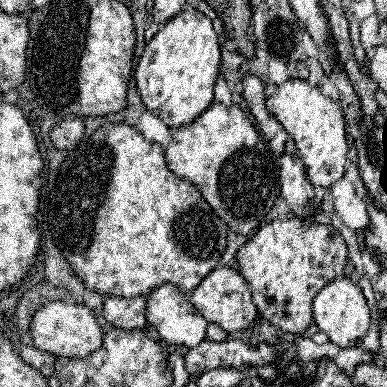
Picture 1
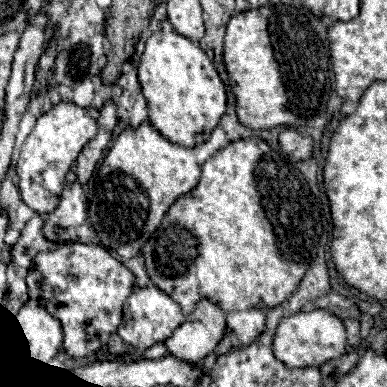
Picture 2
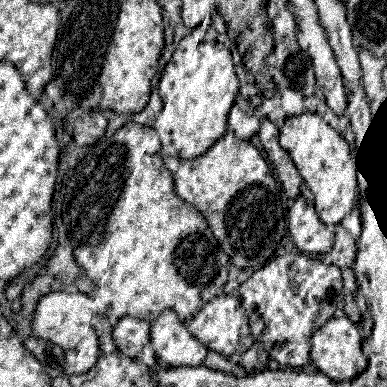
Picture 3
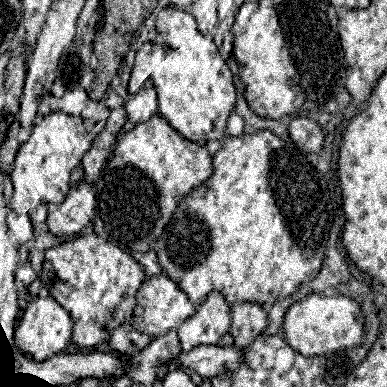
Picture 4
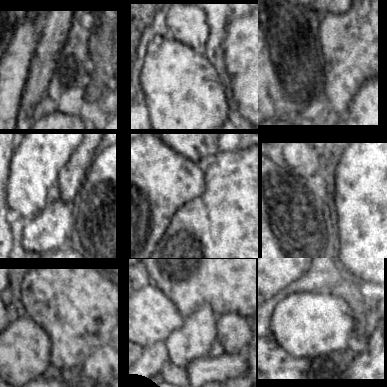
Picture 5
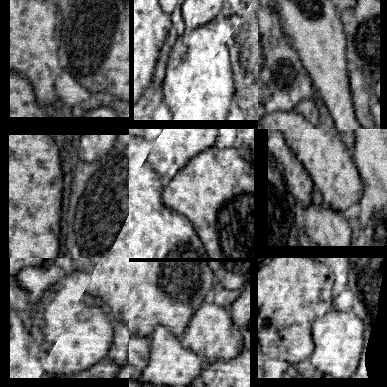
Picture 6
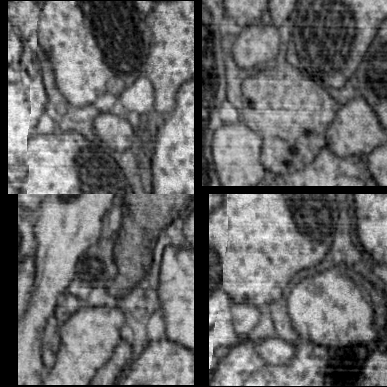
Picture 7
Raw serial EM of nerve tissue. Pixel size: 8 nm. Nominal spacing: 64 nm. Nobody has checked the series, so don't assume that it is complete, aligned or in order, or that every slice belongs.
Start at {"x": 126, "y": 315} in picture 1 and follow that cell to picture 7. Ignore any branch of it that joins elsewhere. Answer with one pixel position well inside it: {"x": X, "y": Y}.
{"x": 246, "y": 317}

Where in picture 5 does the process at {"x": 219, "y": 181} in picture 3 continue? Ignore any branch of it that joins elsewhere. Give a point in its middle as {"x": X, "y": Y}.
{"x": 145, "y": 182}

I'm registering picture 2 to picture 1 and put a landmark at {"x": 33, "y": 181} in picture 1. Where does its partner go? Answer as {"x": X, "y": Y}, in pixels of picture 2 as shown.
{"x": 332, "y": 190}

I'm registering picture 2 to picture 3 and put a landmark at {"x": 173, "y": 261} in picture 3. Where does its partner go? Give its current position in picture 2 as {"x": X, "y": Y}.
{"x": 200, "y": 253}

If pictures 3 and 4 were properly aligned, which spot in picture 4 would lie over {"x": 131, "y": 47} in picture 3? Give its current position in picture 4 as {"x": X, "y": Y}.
{"x": 265, "y": 52}

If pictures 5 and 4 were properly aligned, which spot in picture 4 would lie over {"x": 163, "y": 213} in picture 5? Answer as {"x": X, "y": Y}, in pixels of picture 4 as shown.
{"x": 172, "y": 199}

